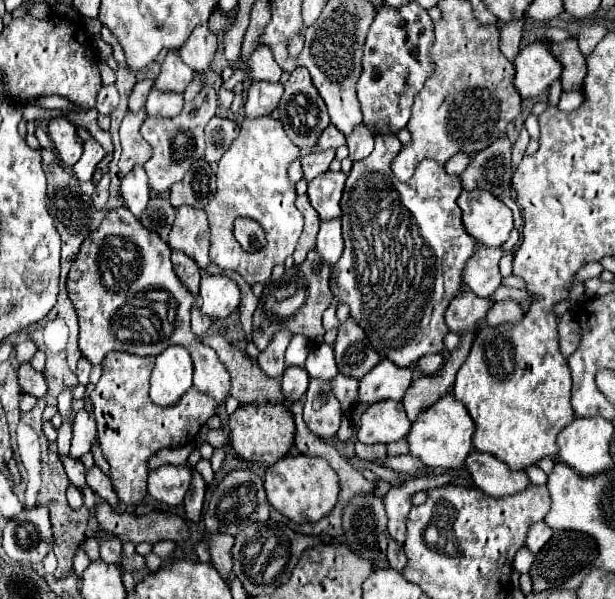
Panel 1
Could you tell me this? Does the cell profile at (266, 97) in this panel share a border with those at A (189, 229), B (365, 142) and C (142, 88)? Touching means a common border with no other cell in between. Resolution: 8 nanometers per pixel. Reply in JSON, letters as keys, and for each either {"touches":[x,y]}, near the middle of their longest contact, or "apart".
{"A":"apart","B":"apart","C":"apart"}

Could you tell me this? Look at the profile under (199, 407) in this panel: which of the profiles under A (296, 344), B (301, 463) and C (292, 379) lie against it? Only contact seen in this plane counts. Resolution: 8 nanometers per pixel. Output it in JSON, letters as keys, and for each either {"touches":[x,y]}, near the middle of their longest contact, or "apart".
{"A":"apart","B":"apart","C":"apart"}

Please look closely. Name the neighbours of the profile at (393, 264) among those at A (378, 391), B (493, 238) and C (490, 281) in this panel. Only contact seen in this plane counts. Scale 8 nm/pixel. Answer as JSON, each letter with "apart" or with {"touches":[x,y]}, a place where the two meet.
{"A":{"touches":[396,363]},"B":{"touches":[461,219]},"C":{"touches":[464,265]}}

